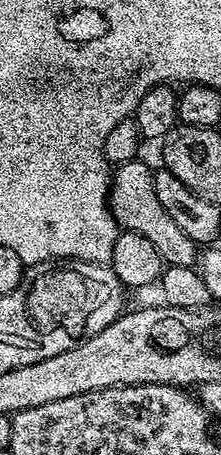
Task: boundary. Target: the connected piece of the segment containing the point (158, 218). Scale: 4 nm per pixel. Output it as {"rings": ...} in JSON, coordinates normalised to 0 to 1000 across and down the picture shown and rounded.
{"rings":[[[615,347],[534,363],[516,371],[502,391],[502,418],[493,424],[493,446],[502,466],[520,473],[520,490],[552,497],[570,508],[615,510],[674,523],[692,541],[710,541],[710,558],[729,558],[742,582],[837,585],[882,589],[891,580],[891,541],[855,514],[833,514],[765,479],[747,453],[710,437],[710,418],[692,418],[701,378],[692,369],[647,354],[647,347]]]}

